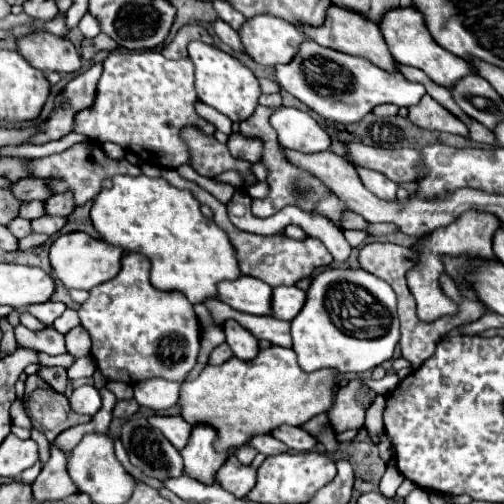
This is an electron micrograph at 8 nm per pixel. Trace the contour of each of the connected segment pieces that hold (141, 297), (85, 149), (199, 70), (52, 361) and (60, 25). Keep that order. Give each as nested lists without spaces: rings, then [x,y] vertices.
[[[125,254],[121,258],[121,270],[115,278],[99,284],[89,292],[89,298],[79,308],[81,326],[91,334],[93,348],[91,356],[97,362],[97,368],[107,380],[121,382],[139,382],[147,378],[165,378],[181,382],[197,362],[199,352],[199,322],[193,312],[193,304],[181,292],[161,292],[149,282],[149,258],[141,254]]]
[[[89,140],[79,142],[79,144],[71,146],[69,150],[55,154],[55,156],[47,156],[47,158],[39,158],[39,160],[25,160],[25,166],[29,168],[29,176],[45,180],[53,194],[73,192],[75,206],[83,206],[85,202],[89,202],[103,188],[103,184],[107,186],[107,180],[111,180],[115,174],[129,174],[129,176],[141,174],[139,166],[127,162],[125,158],[113,160],[111,156],[107,156],[107,152],[97,142],[89,142]]]
[[[193,40],[187,46],[187,50],[189,50],[189,58],[195,64],[195,88],[199,100],[213,106],[221,114],[229,116],[233,122],[241,122],[249,118],[257,106],[257,98],[261,96],[259,82],[253,76],[253,72],[235,56],[199,40]]]
[[[39,354],[39,358],[41,358],[41,366],[65,366],[65,368],[69,368],[75,360],[71,354],[61,354],[61,356]]]
[[[61,14],[61,16],[57,16],[57,18],[53,18],[51,22],[45,22],[43,24],[43,30],[49,30],[49,32],[53,32],[55,36],[65,36],[67,34],[67,18]]]

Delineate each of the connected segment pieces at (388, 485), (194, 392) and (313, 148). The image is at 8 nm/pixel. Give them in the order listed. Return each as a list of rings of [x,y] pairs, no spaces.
[[[389,460],[389,462],[387,462],[387,470],[385,470],[385,474],[383,474],[381,482],[379,482],[379,492],[381,492],[385,498],[395,498],[395,490],[399,488],[399,484],[401,484],[403,480],[405,480],[405,478],[403,478],[401,472],[397,470],[395,462]]]
[[[269,346],[253,360],[231,358],[221,366],[207,364],[193,382],[181,386],[181,416],[189,424],[211,424],[217,430],[217,450],[247,444],[255,434],[269,434],[281,424],[301,426],[309,418],[327,412],[333,404],[333,388],[341,374],[335,368],[305,372],[297,364],[293,348]]]
[[[279,106],[269,118],[271,126],[279,136],[279,144],[299,152],[321,152],[329,150],[329,134],[305,112],[297,108]]]

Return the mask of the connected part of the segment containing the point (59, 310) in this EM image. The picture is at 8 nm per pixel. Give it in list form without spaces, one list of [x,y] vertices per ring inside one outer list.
[[[43,302],[43,304],[31,304],[27,308],[27,312],[31,312],[39,322],[43,322],[45,326],[51,326],[63,312],[65,312],[65,304],[61,302]]]

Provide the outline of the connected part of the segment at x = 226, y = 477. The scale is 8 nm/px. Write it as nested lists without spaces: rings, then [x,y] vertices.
[[[231,456],[219,470],[215,480],[233,496],[245,498],[245,494],[255,486],[255,468],[243,466],[235,456]]]

